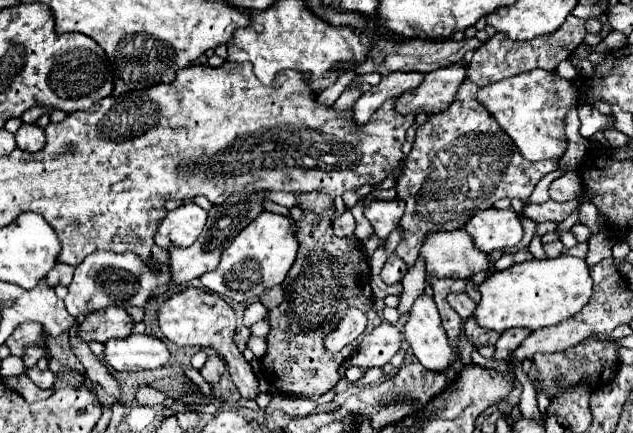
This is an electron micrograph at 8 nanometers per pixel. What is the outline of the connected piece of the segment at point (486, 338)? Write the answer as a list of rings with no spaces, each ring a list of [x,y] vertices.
[[[473,318],[465,320],[465,338],[475,346],[475,348],[481,348],[485,344],[495,344],[499,340],[499,332],[491,332],[491,330],[485,330],[485,328],[479,328],[475,324]]]

